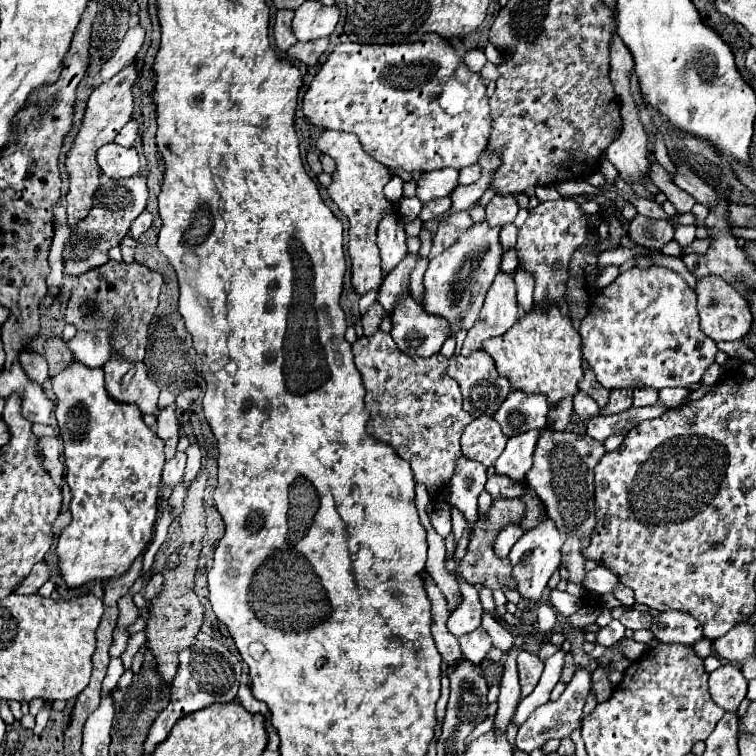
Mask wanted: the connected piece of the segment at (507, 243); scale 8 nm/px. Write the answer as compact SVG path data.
M511 223L507 227L501 229L501 235L499 235L499 243L501 243L501 249L503 251L509 251L509 249L515 249L515 241L517 241L517 227Z

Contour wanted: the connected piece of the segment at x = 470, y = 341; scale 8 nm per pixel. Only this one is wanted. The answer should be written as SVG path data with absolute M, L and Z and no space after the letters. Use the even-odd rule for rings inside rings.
M499 273L487 291L477 323L469 329L461 353L467 357L473 351L483 349L483 341L503 335L519 319L515 301L515 283L507 273Z

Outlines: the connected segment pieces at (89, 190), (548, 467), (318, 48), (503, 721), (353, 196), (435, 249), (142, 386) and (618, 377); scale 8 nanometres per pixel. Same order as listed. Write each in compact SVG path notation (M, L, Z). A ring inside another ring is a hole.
M127 65L113 79L109 79L109 81L101 83L97 89L93 89L93 93L89 97L89 103L87 103L87 109L83 115L83 123L67 153L67 159L65 159L65 167L69 173L69 193L65 197L69 227L77 227L77 223L87 217L89 205L91 205L91 195L101 185L103 173L97 165L99 147L113 143L117 133L121 131L121 127L133 119L131 117L133 115L133 85L137 79L139 79L139 71L135 69L135 65Z
M545 429L539 435L539 447L535 451L535 463L527 473L525 483L537 491L541 501L545 503L549 519L553 519L555 527L567 533L567 541L561 547L561 561L569 573L569 581L583 589L581 601L587 607L597 607L601 595L589 591L583 585L585 579L585 555L583 549L591 543L591 533L595 531L595 497L593 497L593 469L603 457L603 443L591 439L583 433L573 431L551 431Z
M317 39L317 41L299 41L295 47L291 47L291 51L287 51L289 59L297 59L309 67L317 65L319 57L327 51L327 45L329 45L329 39Z
M517 637L515 647L509 651L509 655L505 659L505 665L503 665L501 695L499 695L499 701L497 701L499 709L497 709L495 723L493 723L493 729L499 731L499 733L507 733L507 725L513 719L513 715L517 711L517 705L519 705L519 699L521 699L521 685L519 685L517 663L515 663L515 657L517 657L517 651L521 649L521 645L523 645L523 639Z
M323 131L323 135L317 139L317 149L321 153L327 153L335 159L337 171L331 175L333 183L329 185L329 195L337 203L343 215L349 219L349 259L351 259L351 283L359 295L369 293L371 289L379 289L383 281L381 273L381 259L379 249L375 245L375 227L379 223L379 215L391 205L385 195L383 187L391 179L389 169L373 159L361 143L357 143L355 135L339 133L339 131Z
M459 211L459 213L447 215L445 219L441 219L439 229L433 237L429 259L435 259L445 249L449 249L455 243L455 239L459 239L459 235L463 235L471 225L473 225L473 221L469 217L469 211Z
M111 355L103 365L107 393L121 403L135 403L141 413L157 411L159 387L152 382L144 363L129 363L121 355Z
M657 265L621 273L595 297L579 333L583 357L607 389L697 385L719 351L717 343L699 331L695 291L679 273Z

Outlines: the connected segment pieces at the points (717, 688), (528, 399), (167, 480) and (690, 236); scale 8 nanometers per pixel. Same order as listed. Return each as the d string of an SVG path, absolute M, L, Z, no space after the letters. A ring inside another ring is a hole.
M725 663L709 675L709 693L719 707L737 713L747 695L747 679L741 675L739 667Z
M511 391L495 413L495 421L501 425L507 437L521 435L531 429L547 427L549 405L543 395L527 395L523 391Z
M177 451L177 455L165 463L163 467L163 483L169 487L169 489L175 489L179 483L181 483L181 477L183 477L183 469L185 469L185 453Z
M677 225L675 227L675 241L685 247L695 239L695 225Z

